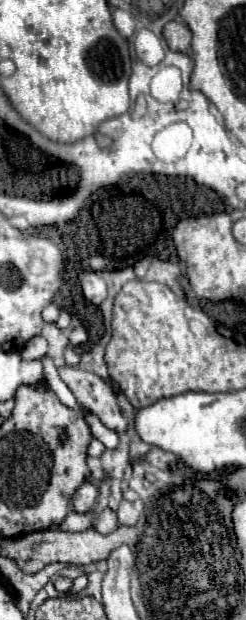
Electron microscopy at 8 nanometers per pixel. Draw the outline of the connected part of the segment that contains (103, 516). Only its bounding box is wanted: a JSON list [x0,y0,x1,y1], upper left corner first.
[95,507,119,533]

